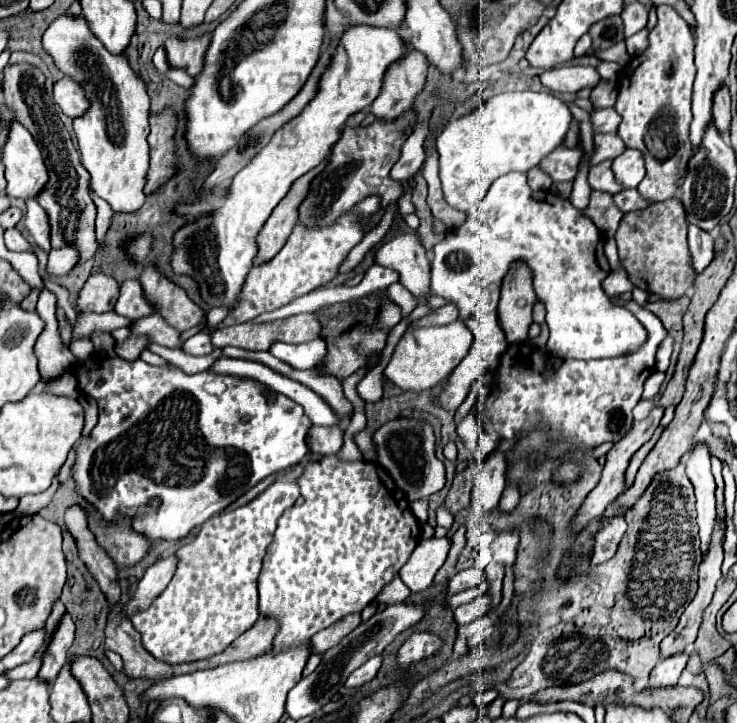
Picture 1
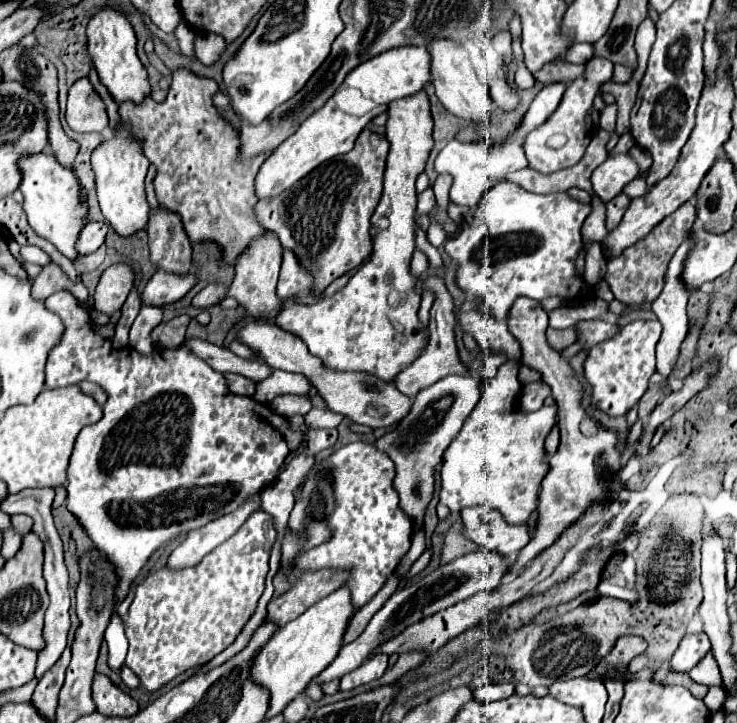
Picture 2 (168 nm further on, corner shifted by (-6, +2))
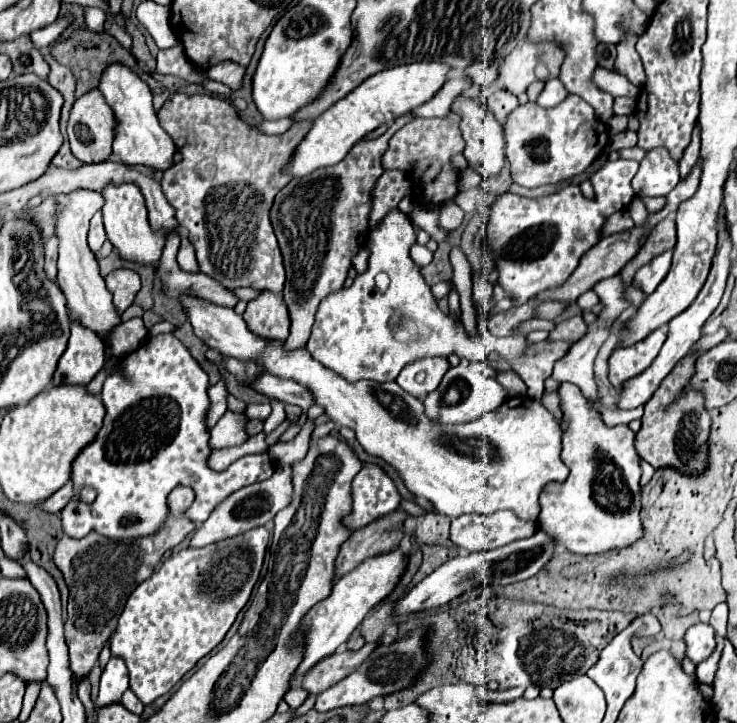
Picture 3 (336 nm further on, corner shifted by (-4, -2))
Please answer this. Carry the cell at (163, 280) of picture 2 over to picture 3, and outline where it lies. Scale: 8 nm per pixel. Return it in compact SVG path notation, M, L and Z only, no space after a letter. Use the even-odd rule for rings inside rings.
M176 229L166 239L166 245L164 245L164 251L162 251L162 257L158 263L158 273L160 273L164 295L170 299L190 295L190 297L210 301L214 305L234 307L238 303L238 299L232 295L232 291L218 285L218 281L214 281L212 277L208 277L204 273L186 273L180 269L180 265L176 261L178 247L180 247L180 233Z

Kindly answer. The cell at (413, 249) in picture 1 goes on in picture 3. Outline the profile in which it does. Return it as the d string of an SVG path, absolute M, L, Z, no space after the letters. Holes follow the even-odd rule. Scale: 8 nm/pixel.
M422 357L422 359L416 359L412 361L410 365L406 365L396 383L408 391L410 395L418 397L420 401L426 397L426 393L434 391L442 377L448 373L450 369L450 363L446 357Z

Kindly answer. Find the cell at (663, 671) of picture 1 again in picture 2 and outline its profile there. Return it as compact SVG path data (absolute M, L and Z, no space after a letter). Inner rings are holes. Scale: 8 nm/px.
M688 633L682 641L674 657L670 659L670 669L674 671L684 671L688 673L700 659L706 657L710 651L710 641L706 633Z

